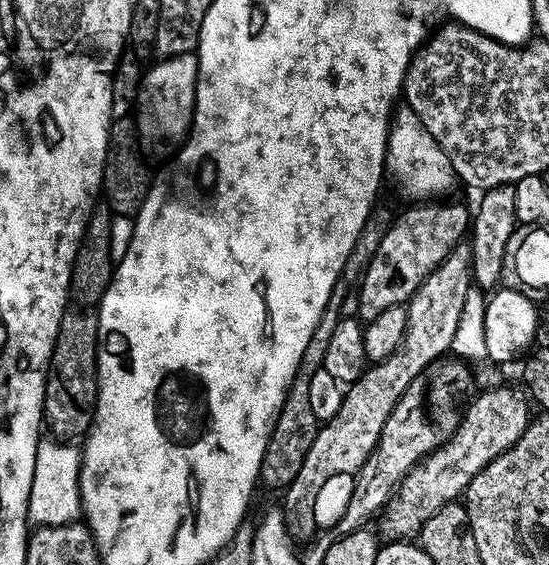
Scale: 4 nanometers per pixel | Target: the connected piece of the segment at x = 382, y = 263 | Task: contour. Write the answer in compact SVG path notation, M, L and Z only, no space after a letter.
M413 204L410 210L405 210L393 222L393 227L381 238L377 251L371 254L361 275L359 291L361 290L360 317L366 323L375 320L381 312L392 306L408 303L415 291L421 287L428 274L447 257L449 253L466 237L471 226L471 210L465 206L433 206L437 204Z

